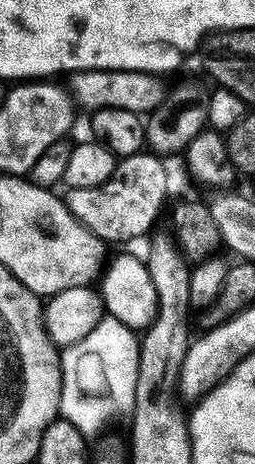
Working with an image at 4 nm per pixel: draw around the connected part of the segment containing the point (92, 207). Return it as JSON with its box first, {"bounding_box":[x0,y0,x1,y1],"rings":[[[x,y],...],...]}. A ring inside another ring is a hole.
{"bounding_box":[65,152,167,239],"rings":[[[140,152],[128,158],[118,159],[115,163],[115,171],[105,184],[97,188],[68,189],[65,194],[65,201],[69,212],[85,228],[89,228],[100,238],[110,239],[110,234],[124,234],[127,238],[139,238],[155,222],[155,217],[163,210],[163,197],[167,194],[167,170],[163,167],[164,159],[158,154]]]}

